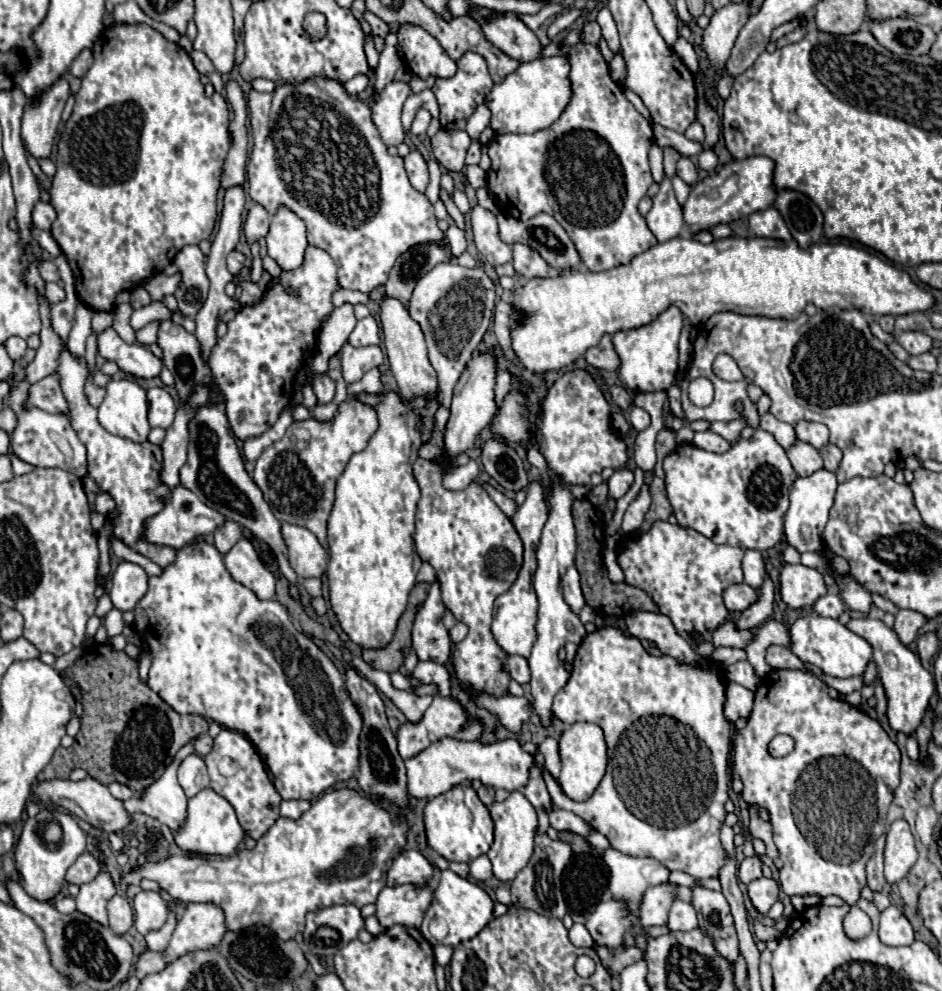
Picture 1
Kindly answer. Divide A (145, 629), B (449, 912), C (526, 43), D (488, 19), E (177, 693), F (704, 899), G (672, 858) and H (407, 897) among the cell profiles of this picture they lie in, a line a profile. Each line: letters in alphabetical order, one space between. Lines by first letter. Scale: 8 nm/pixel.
A E
B
C D
F
G
H

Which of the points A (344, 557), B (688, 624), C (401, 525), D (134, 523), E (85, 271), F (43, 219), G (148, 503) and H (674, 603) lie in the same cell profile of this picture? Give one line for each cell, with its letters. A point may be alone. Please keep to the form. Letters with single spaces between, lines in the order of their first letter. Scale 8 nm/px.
A C
B H
D G
E
F

